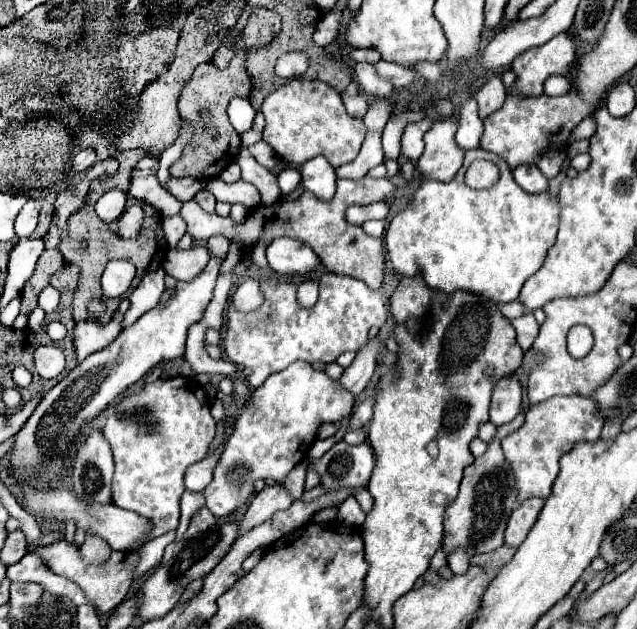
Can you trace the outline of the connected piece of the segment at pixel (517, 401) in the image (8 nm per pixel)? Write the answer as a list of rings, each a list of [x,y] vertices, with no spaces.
[[[515,375],[503,377],[495,383],[493,389],[493,401],[491,401],[491,423],[493,425],[503,425],[509,423],[517,417],[521,411],[521,385]]]

